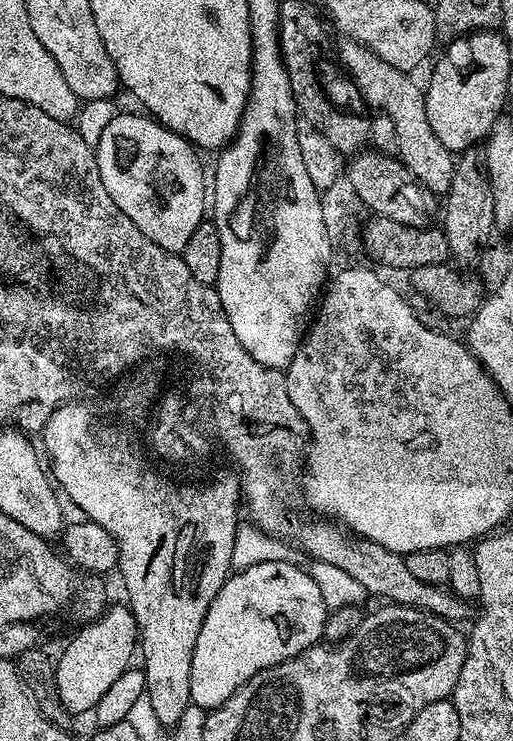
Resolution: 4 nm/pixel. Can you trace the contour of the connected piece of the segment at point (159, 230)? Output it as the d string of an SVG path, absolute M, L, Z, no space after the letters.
M117 114L103 131L101 141L94 148L98 162L98 174L102 174L102 186L106 186L106 194L110 194L110 198L114 198L118 210L122 210L122 214L126 214L126 218L130 218L130 222L134 222L134 226L138 226L138 230L142 230L142 234L146 234L146 238L150 238L155 244L165 248L167 252L180 254L183 253L186 242L190 242L190 234L194 234L194 230L198 230L198 226L206 219L206 212L204 212L204 168L200 165L199 158L196 157L198 155L197 149L189 144L183 136L179 136L168 128L163 128L147 114L139 115L123 116L123 114Z

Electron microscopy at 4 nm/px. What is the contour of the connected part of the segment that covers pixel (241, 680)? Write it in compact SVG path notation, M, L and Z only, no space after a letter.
M258 562L258 566L250 566L241 572L233 571L229 575L228 581L218 590L214 602L210 602L210 610L206 610L206 618L202 622L202 630L198 630L198 642L194 646L192 655L192 665L190 666L190 694L192 703L205 710L211 710L222 706L230 699L235 692L240 689L254 674L264 671L266 668L273 668L275 664L286 662L298 654L302 654L308 648L313 648L315 644L321 643L324 634L324 623L330 611L325 604L322 594L318 594L318 585L314 583L311 571L300 569L299 563L291 564L290 562Z

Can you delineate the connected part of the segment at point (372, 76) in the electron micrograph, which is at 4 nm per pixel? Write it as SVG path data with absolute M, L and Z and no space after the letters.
M344 38L339 41L340 60L348 71L350 79L356 83L364 100L377 113L384 113L393 119L395 133L398 138L400 153L398 159L414 174L414 178L425 184L429 190L437 194L447 193L450 182L454 178L456 161L453 152L442 142L438 142L438 134L430 126L430 118L426 118L426 102L424 88L416 85L409 73L398 70L398 66L390 66L390 62L382 62L378 54L374 54L366 46Z

